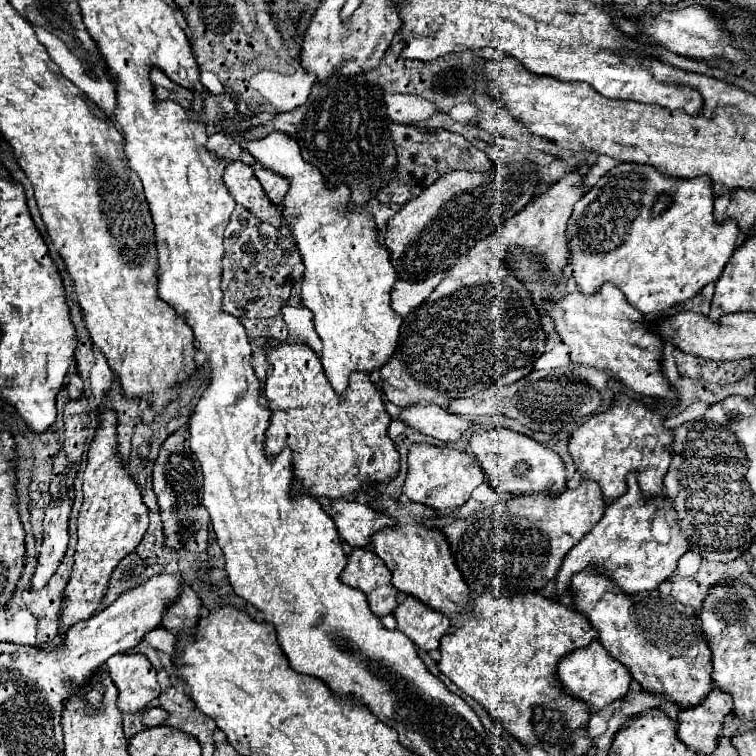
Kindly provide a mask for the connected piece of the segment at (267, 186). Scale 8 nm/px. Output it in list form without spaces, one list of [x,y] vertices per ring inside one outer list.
[[[257,168],[257,170],[255,170],[255,176],[259,178],[259,182],[261,182],[265,194],[269,196],[269,200],[271,200],[275,206],[279,206],[279,204],[283,202],[285,194],[287,194],[287,190],[289,190],[287,180],[283,180],[281,176],[275,176],[275,172],[273,172],[273,174],[267,172],[265,168]]]

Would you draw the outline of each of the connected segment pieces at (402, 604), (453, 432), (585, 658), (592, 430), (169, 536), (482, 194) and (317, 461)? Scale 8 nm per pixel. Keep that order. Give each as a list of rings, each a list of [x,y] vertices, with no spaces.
[[[405,592],[397,594],[397,630],[401,630],[411,642],[427,652],[439,648],[439,638],[449,632],[451,622],[443,612],[437,612],[417,600],[415,596],[409,596]]]
[[[413,404],[403,408],[399,420],[403,420],[411,430],[419,430],[443,442],[459,440],[471,426],[469,420],[463,420],[435,404]]]
[[[593,640],[589,646],[581,650],[573,650],[567,656],[563,656],[557,664],[555,676],[559,680],[559,688],[567,696],[573,696],[589,704],[591,710],[599,710],[605,704],[623,698],[629,692],[629,684],[631,684],[631,674],[627,672],[627,668],[619,660],[611,658],[609,652],[599,644],[599,640]]]
[[[617,392],[609,410],[591,416],[583,426],[571,432],[569,452],[583,478],[593,478],[599,482],[605,504],[611,504],[611,500],[619,498],[625,490],[625,476],[629,472],[641,474],[639,486],[643,496],[661,494],[663,478],[671,464],[671,444],[673,430],[665,426],[665,416],[661,410],[649,408],[643,402],[633,402],[623,392]]]
[[[179,428],[163,442],[159,456],[155,460],[155,466],[153,466],[153,492],[157,494],[157,502],[161,510],[165,546],[175,548],[175,550],[185,548],[195,554],[207,548],[209,512],[201,504],[201,494],[203,494],[201,488],[203,488],[201,466],[189,448],[187,428]]]
[[[511,162],[507,166],[493,166],[487,172],[451,172],[439,178],[421,196],[409,200],[387,224],[383,244],[391,254],[395,272],[415,282],[451,268],[457,254],[497,232],[505,220],[535,198],[539,178],[539,166],[533,162]]]
[[[269,340],[263,346],[265,352],[265,398],[271,404],[271,424],[265,432],[265,452],[275,456],[289,446],[293,450],[293,472],[301,488],[305,488],[315,498],[347,498],[363,488],[365,482],[389,482],[399,470],[399,452],[393,440],[387,436],[387,424],[391,416],[381,402],[381,390],[369,380],[367,372],[351,372],[349,384],[343,394],[337,394],[327,382],[319,356],[303,342],[285,344],[279,340]]]

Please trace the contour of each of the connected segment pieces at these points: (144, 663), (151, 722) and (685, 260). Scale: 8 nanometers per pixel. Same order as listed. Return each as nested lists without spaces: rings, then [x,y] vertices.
[[[115,654],[105,666],[119,690],[117,706],[121,712],[143,712],[149,702],[159,698],[161,688],[155,678],[157,672],[143,654]]]
[[[153,706],[153,708],[147,708],[143,712],[143,724],[145,726],[159,726],[167,720],[167,712],[163,712],[161,706]]]
[[[621,162],[617,164],[615,168],[611,168],[573,208],[573,216],[569,220],[569,226],[567,226],[567,236],[569,236],[569,250],[571,250],[571,260],[569,262],[569,270],[577,282],[577,286],[591,294],[595,292],[601,284],[605,282],[613,282],[629,300],[629,304],[633,304],[637,310],[641,310],[643,314],[657,314],[657,312],[663,312],[665,308],[677,304],[677,302],[683,302],[687,298],[693,298],[705,284],[717,280],[717,276],[721,274],[721,270],[725,268],[725,264],[729,262],[731,254],[735,252],[735,246],[737,246],[737,238],[741,234],[739,226],[737,226],[737,220],[729,218],[729,220],[723,220],[723,222],[717,222],[715,216],[713,216],[713,186],[711,186],[711,178],[709,176],[697,176],[697,178],[673,178],[673,176],[665,176],[663,172],[659,172],[655,166],[649,166],[649,164],[631,164],[631,162]]]

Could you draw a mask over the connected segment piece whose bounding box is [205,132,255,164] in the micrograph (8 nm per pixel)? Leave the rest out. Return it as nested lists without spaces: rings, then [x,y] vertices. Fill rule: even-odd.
[[[213,134],[207,138],[207,148],[211,148],[211,152],[223,160],[223,162],[233,162],[233,160],[241,160],[241,162],[247,162],[247,164],[255,164],[255,158],[251,158],[251,154],[241,148],[235,140],[231,140],[229,136],[223,136],[223,134]]]

